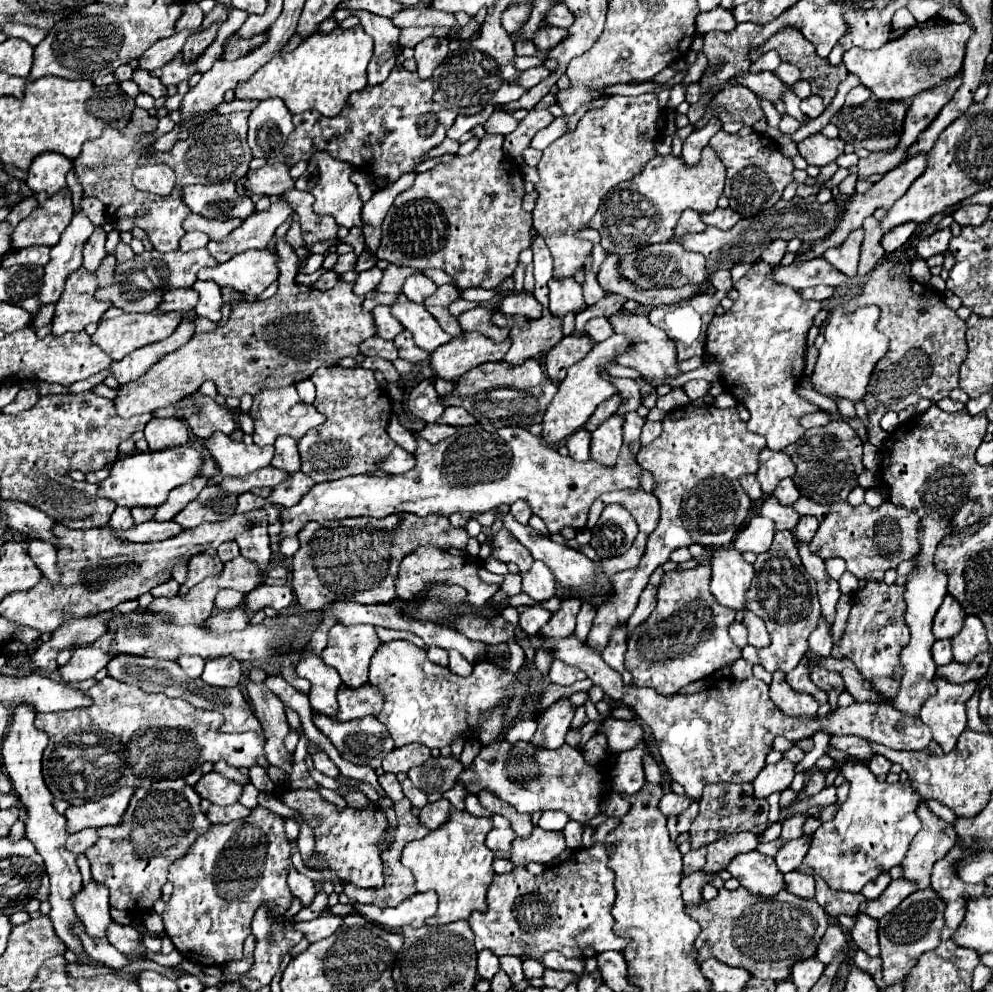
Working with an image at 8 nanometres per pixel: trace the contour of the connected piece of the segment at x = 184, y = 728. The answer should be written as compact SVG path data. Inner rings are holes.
M104 677L84 695L92 699L92 705L62 713L36 715L36 727L44 729L50 737L50 743L54 745L58 745L60 739L68 737L70 733L98 733L108 735L120 743L120 767L96 767L88 763L82 773L84 783L72 781L72 787L68 791L62 791L62 797L70 805L96 801L124 785L146 787L154 781L186 777L204 761L216 763L218 759L224 759L236 769L250 769L258 765L260 757L266 757L264 739L258 733L222 733L222 713L196 709L194 705L188 705L188 701L162 697L162 693L144 693L142 689L124 685L112 677Z

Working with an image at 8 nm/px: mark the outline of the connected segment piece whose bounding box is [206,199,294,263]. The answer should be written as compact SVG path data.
M284 199L270 205L266 211L256 211L248 217L238 229L234 229L224 241L210 241L206 249L216 257L220 263L228 261L230 257L248 251L248 249L266 249L274 231L294 213L292 205Z

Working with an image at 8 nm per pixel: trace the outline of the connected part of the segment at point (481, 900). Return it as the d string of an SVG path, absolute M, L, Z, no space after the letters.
M452 807L450 821L430 831L420 841L410 841L402 851L402 865L408 867L416 879L418 891L436 891L438 911L426 921L426 925L448 925L460 919L468 919L472 911L486 913L486 891L494 877L492 851L484 845L484 839L492 827L486 817L474 817L468 811Z

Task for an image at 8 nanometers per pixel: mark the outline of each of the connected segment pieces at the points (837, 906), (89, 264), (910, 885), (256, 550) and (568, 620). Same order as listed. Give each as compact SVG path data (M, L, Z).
M802 863L796 871L814 875L814 879L816 879L816 897L814 897L814 899L816 899L816 901L828 911L828 915L832 915L832 917L836 917L836 915L840 915L840 913L854 917L854 915L858 913L858 905L866 901L860 893L854 895L854 893L844 893L844 891L832 891L832 889L828 889L826 881L824 881L820 875L816 875L812 867L808 867L808 865L804 865L804 863Z
M96 227L96 231L92 233L92 237L84 245L84 263L82 263L82 267L86 271L94 273L100 267L102 259L106 257L104 243L106 243L106 233L104 233L102 227Z
M894 879L886 891L874 899L874 901L866 901L864 905L860 905L860 913L866 913L874 919L884 917L886 913L890 913L892 909L896 909L908 895L912 895L916 891L916 883L908 881L908 879Z
M266 511L250 513L250 521L254 523L254 531L242 533L240 537L236 537L236 543L240 547L240 555L252 561L264 573L270 563L270 539L266 533L266 527L268 527Z
M564 597L562 607L552 613L552 619L544 629L540 629L542 639L566 639L572 635L572 629L576 625L576 615L580 611L582 601L578 597Z

